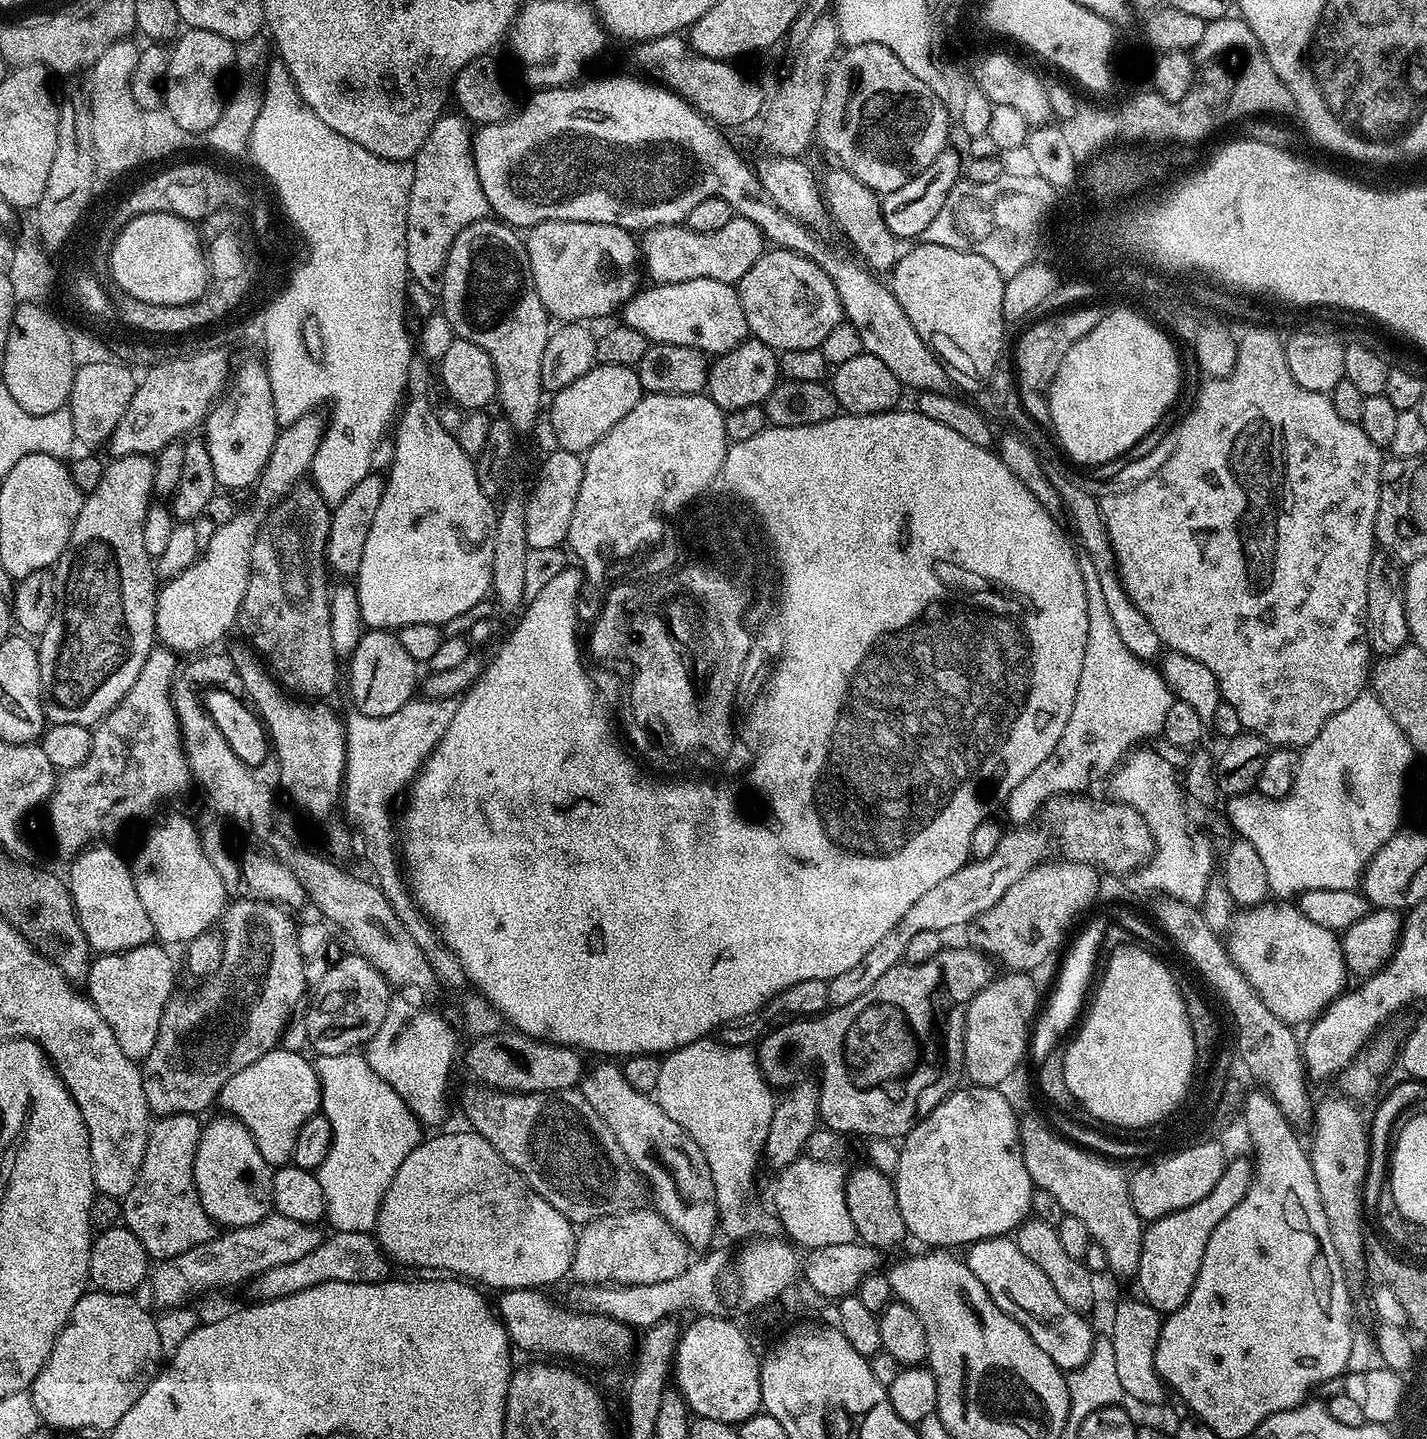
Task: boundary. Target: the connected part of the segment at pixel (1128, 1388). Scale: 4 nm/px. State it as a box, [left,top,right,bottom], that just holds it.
[1109,1298,1166,1406]

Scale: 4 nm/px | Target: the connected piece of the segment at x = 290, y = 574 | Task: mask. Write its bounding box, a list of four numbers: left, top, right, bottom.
[238,487,338,698]

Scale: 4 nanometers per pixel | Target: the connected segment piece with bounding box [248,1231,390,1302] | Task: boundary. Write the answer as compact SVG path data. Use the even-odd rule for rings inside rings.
M337 1232L332 1237L321 1239L318 1247L310 1250L303 1258L295 1262L288 1262L286 1266L271 1267L270 1270L253 1277L249 1283L252 1297L259 1301L277 1300L290 1294L300 1293L311 1286L321 1285L323 1282L362 1282L373 1284L379 1280L389 1279L390 1261L380 1248L375 1235L367 1232Z

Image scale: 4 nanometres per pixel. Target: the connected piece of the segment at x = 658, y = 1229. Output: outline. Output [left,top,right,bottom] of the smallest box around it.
[571,1206,690,1284]

